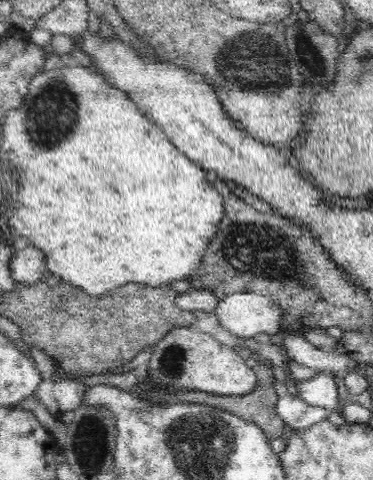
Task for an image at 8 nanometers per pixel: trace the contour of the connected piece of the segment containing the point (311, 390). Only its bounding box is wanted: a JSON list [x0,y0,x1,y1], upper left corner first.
[296,373,341,412]

